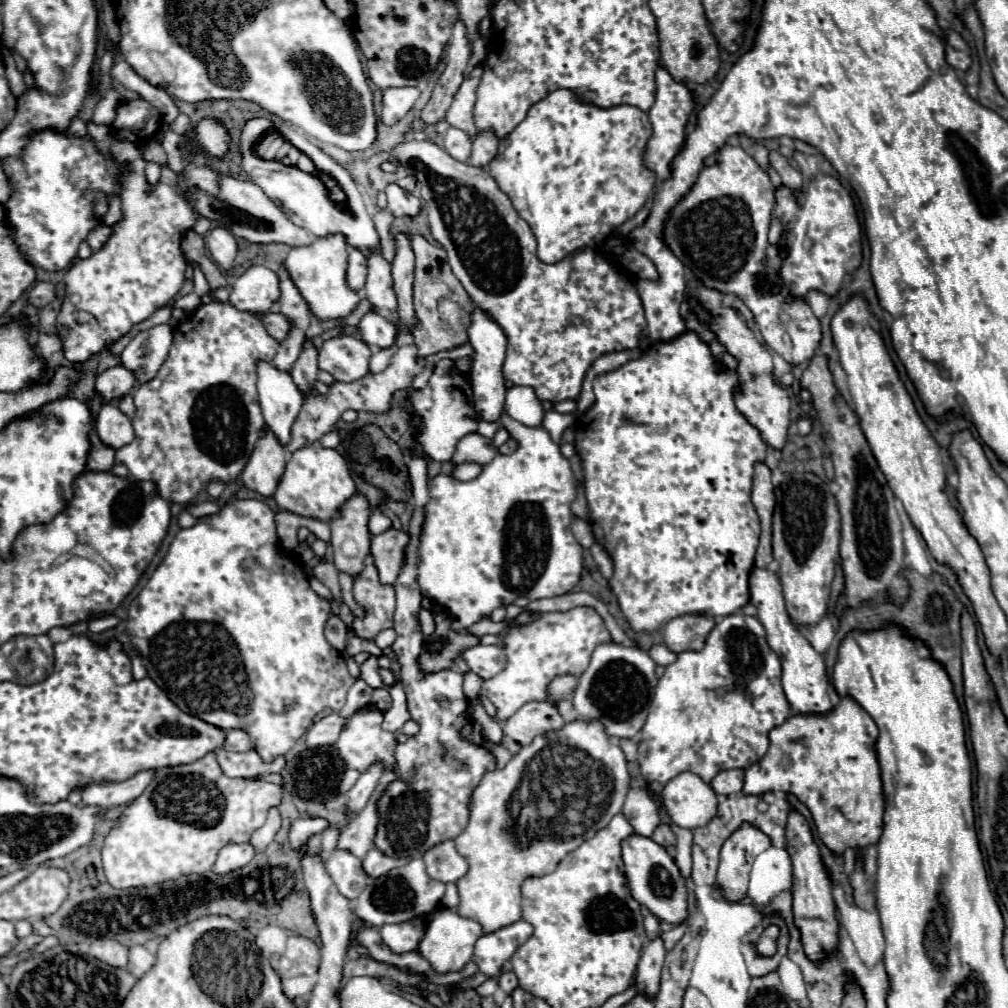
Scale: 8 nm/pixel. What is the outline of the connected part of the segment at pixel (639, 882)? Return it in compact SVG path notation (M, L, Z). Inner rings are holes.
M637 833L629 835L621 843L621 853L623 853L625 877L631 887L633 897L641 905L645 905L653 915L657 915L661 921L667 921L673 925L685 921L687 919L687 887L673 857L659 843Z

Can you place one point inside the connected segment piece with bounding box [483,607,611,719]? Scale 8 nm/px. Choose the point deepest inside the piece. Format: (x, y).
(554, 644)

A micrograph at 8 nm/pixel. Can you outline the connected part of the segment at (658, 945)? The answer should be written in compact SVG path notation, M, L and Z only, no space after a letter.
M661 937L649 939L643 947L637 965L637 989L643 989L643 985L647 985L647 989L651 989L651 997L659 991L659 973L663 967L663 959L665 959L663 939Z

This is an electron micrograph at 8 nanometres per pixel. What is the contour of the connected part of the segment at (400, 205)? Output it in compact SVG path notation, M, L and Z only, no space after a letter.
M389 183L389 185L385 187L385 195L387 195L389 209L391 209L391 213L393 213L395 217L403 217L403 215L415 217L415 215L419 213L421 201L419 201L413 193L401 189L397 183Z

